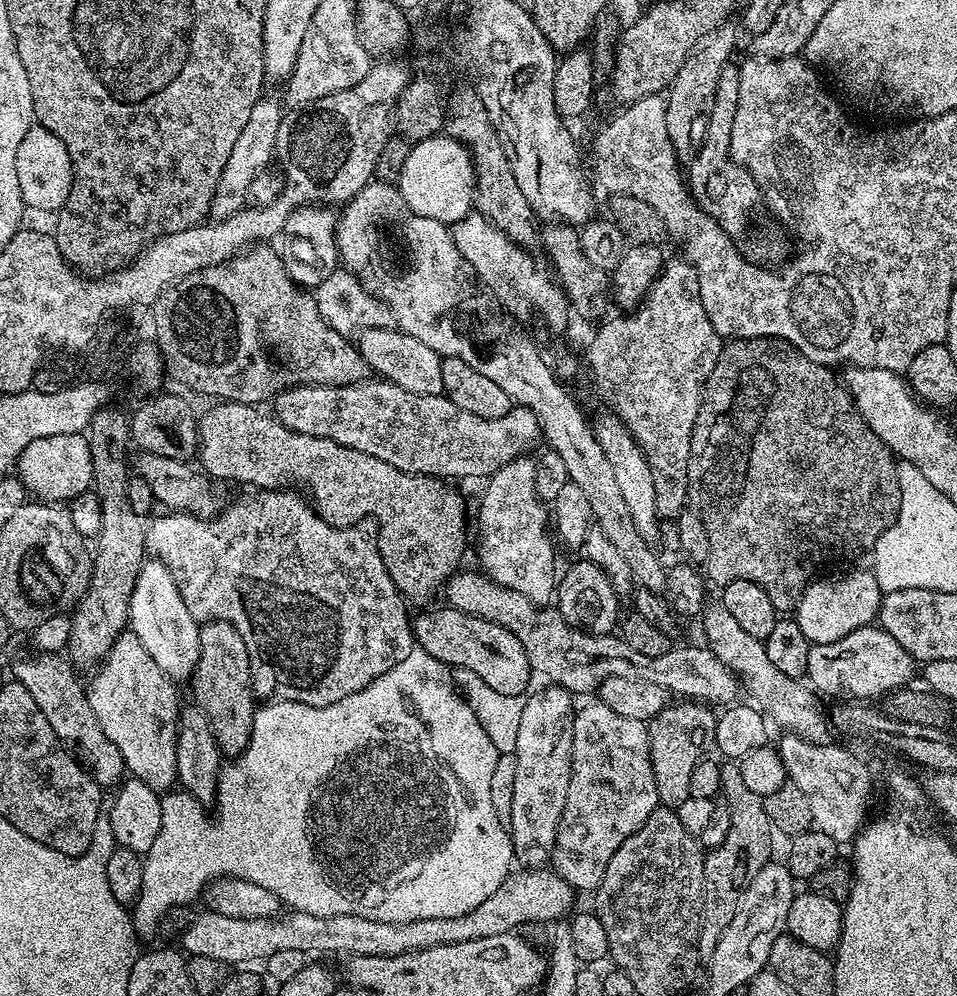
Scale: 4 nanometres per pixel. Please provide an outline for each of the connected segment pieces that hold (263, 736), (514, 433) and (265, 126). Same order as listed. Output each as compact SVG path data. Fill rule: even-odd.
M413 646L410 654L398 662L386 674L374 678L370 686L350 694L330 706L315 708L289 700L264 702L256 709L250 742L241 756L225 763L220 770L220 781L214 801L216 817L209 822L203 816L202 806L183 790L172 790L161 795L162 826L154 846L143 857L142 890L131 909L132 925L137 937L156 936L162 914L179 904L191 905L213 882L225 878L244 879L258 883L277 895L289 909L315 916L357 916L378 922L418 922L424 918L458 918L470 914L476 906L482 906L514 868L514 849L509 829L498 822L494 802L490 802L490 777L502 755L490 742L482 722L474 718L474 710L464 701L456 683L452 680L452 668L443 664L434 654Z
M369 378L361 384L351 384L350 386L302 384L298 388L286 388L283 392L276 393L274 403L276 403L276 412L274 411L275 419L279 420L281 424L285 424L291 432L306 434L307 436L317 436L318 438L330 438L342 446L350 446L354 450L362 450L362 454L370 454L370 458L379 458L381 462L390 462L390 466L394 466L403 472L409 472L412 476L434 476L437 478L452 478L448 476L481 476L481 478L487 478L493 476L498 470L502 470L502 466L506 466L506 462L514 462L514 458L531 453L533 451L531 448L536 443L541 443L542 440L540 422L534 413L526 408L514 406L506 414L502 414L502 418L478 418L478 414L470 414L470 410L462 410L458 406L454 406L454 402L450 402L447 396L443 394L439 396L410 394L398 387L397 384L391 384L389 380L383 378Z
M261 95L254 110L250 110L250 118L246 122L246 127L243 128L242 135L238 137L238 142L234 142L234 150L230 150L230 162L227 163L227 169L222 170L218 190L212 199L210 216L213 221L224 220L227 216L232 216L245 207L248 204L250 182L254 182L254 177L273 163L272 160L276 156L276 139L282 115L282 104L277 97L276 101L274 97L268 95Z

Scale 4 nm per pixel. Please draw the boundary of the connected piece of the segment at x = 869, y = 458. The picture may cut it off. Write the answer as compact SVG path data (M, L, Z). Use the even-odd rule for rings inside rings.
M761 338L759 340L737 340L729 339L727 343L720 349L720 357L714 366L714 370L710 374L710 378L704 383L704 393L702 394L702 402L698 406L698 418L694 422L694 434L690 442L690 462L688 463L688 499L691 507L699 513L702 525L706 528L707 537L710 540L709 558L706 563L706 572L709 577L713 576L720 586L734 582L735 580L745 580L746 582L754 582L758 586L762 586L762 590L766 590L766 594L770 594L770 602L774 602L777 613L788 614L795 609L796 603L800 601L800 595L803 594L805 588L811 583L814 570L822 565L826 558L830 556L852 556L855 552L864 552L875 549L878 538L888 527L896 520L896 515L900 509L900 470L898 467L897 457L892 455L892 451L886 446L886 442L882 442L882 438L878 438L878 434L874 434L874 430L870 430L870 426L862 418L860 411L856 409L856 404L852 400L852 395L848 393L848 389L835 376L831 367L823 364L815 364L810 358L806 358L801 352L796 351L791 344L786 344L782 340L775 338Z

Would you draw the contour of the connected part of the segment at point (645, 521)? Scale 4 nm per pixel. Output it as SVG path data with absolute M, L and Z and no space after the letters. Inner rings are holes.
M615 414L607 415L594 420L598 446L602 446L611 468L614 469L622 498L630 510L630 518L634 518L634 526L638 530L638 534L642 534L644 540L656 542L660 536L662 518L658 514L658 505L654 499L654 474L650 474L650 462L646 462L643 450L630 434L630 430L626 430L623 422Z

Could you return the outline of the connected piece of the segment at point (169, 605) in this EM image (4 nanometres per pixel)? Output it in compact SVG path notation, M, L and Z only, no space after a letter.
M155 558L145 559L130 600L129 619L131 632L136 635L138 642L142 642L142 646L146 646L150 658L158 662L158 670L165 672L173 682L191 681L192 672L196 669L200 657L201 625L192 617L190 610L186 610L186 602L182 602L182 594L178 594L178 586L162 561Z

